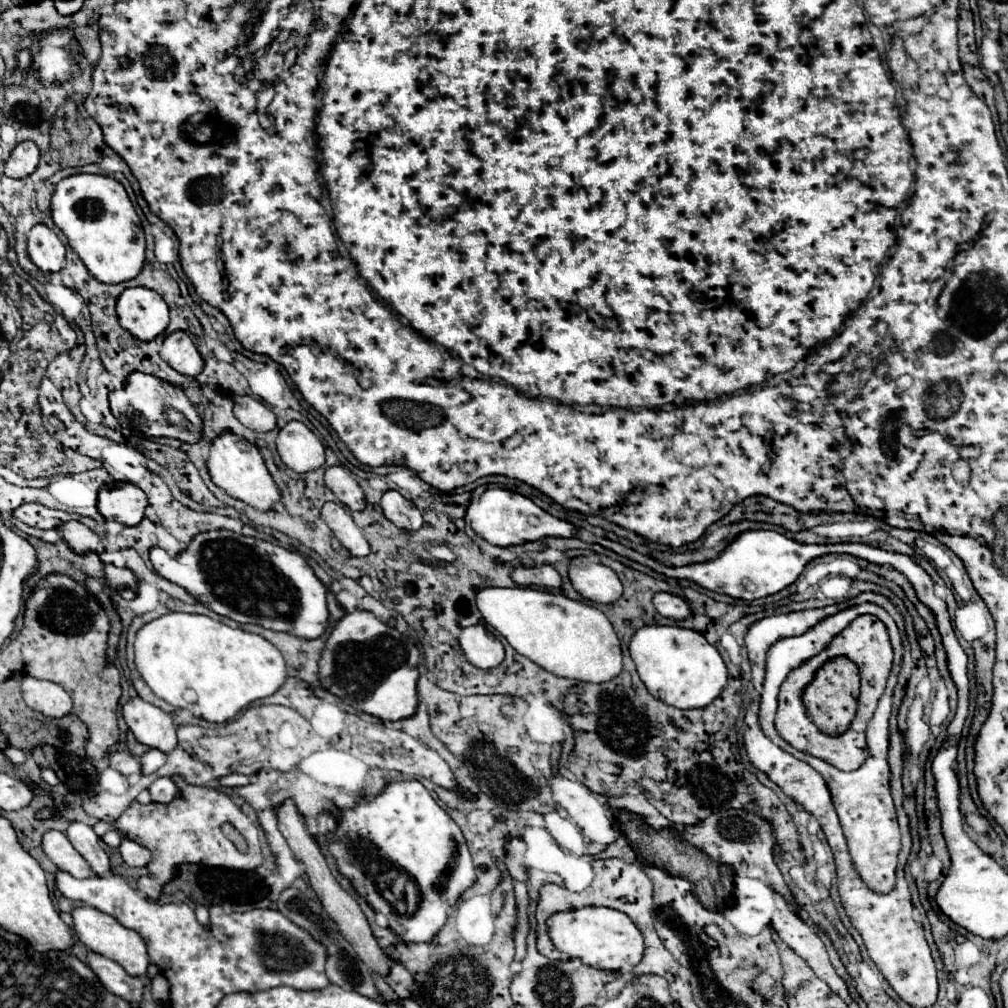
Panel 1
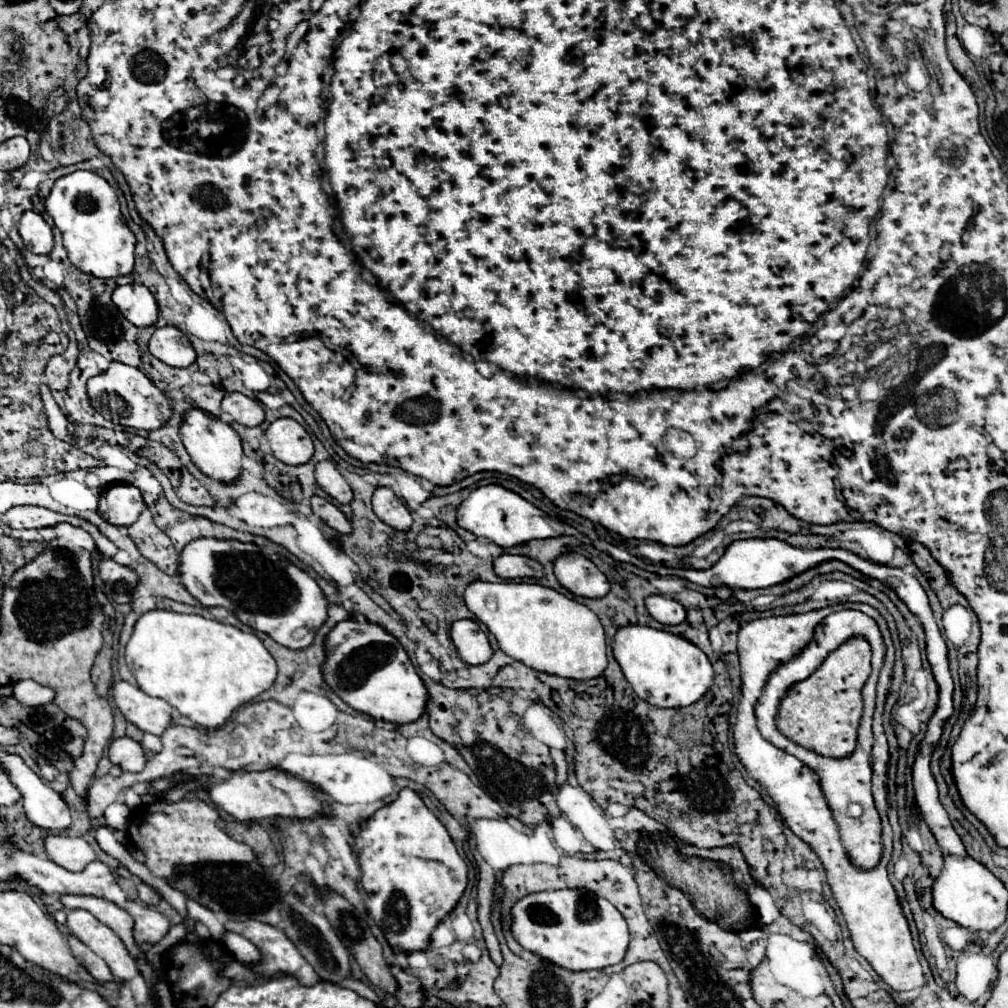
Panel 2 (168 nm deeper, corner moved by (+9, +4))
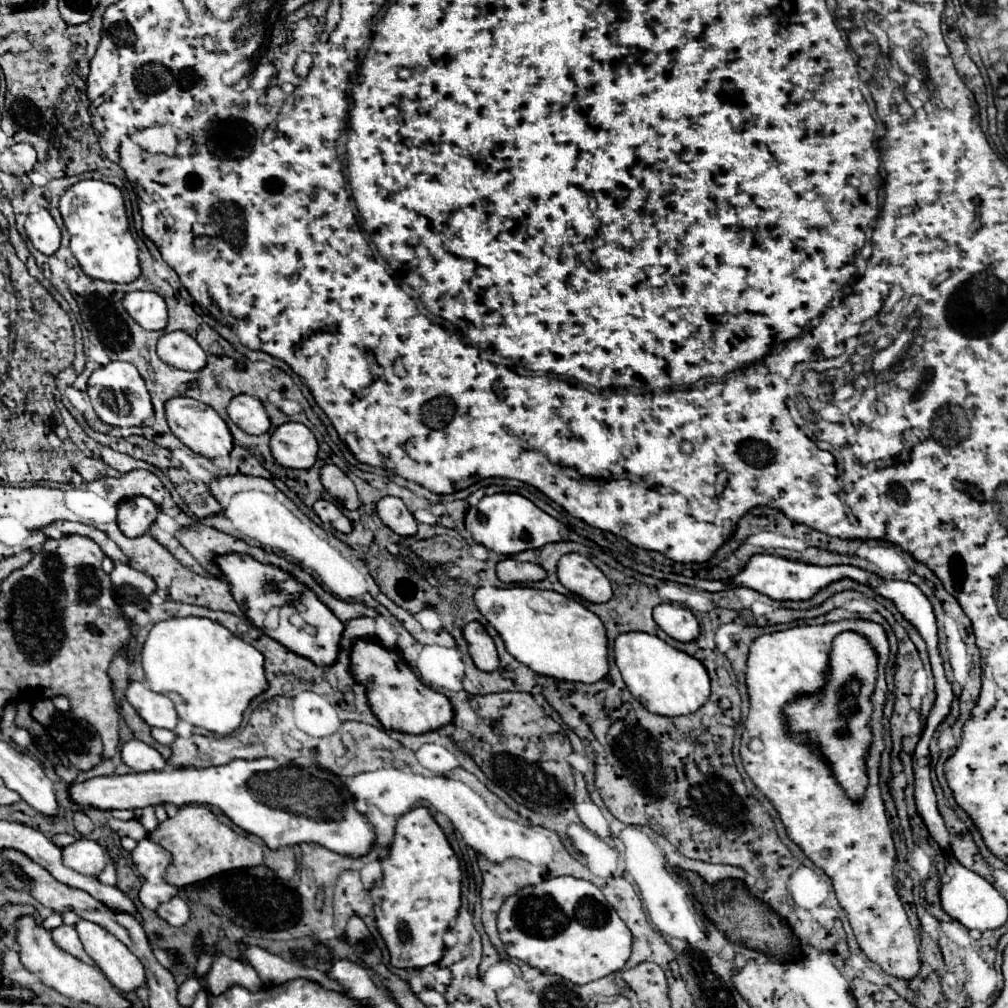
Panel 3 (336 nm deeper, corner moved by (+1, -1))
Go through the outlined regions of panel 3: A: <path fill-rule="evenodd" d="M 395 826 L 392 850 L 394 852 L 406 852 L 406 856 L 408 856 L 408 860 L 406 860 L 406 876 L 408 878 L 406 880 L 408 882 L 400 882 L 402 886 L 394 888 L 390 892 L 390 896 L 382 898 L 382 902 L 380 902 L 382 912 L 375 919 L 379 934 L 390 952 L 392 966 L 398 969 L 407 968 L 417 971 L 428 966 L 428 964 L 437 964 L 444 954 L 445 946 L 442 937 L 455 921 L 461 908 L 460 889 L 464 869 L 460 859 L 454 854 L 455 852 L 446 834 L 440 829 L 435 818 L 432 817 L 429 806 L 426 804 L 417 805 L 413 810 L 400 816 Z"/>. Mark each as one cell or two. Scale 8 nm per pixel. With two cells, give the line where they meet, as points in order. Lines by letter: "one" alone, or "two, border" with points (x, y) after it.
A: one

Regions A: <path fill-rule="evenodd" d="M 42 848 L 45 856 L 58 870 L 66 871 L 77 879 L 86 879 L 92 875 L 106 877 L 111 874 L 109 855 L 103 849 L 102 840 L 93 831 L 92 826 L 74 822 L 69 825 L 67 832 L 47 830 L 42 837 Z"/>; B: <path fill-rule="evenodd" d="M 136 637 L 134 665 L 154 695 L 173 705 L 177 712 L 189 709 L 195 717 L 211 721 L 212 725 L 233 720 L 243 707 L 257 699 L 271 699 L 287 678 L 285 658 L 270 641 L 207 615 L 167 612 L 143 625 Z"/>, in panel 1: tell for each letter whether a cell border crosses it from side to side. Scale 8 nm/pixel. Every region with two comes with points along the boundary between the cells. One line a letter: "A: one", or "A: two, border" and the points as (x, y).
A: two, border (66, 832), (66, 837), (70, 844), (87, 862), (92, 874)
B: one

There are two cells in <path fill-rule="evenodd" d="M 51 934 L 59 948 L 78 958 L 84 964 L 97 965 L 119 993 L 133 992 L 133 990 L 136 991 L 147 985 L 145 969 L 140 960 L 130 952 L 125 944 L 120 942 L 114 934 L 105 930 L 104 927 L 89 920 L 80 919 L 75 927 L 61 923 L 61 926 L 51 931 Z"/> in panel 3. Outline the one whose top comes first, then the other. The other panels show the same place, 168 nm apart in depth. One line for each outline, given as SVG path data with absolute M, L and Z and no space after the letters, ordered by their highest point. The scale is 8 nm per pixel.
M80 919L75 927L78 937L82 945L84 945L84 950L94 960L95 965L104 972L106 978L119 993L133 992L133 990L136 991L140 987L147 985L144 966L114 934L110 934L104 927L89 920Z
M61 923L61 926L54 928L51 934L59 948L65 950L65 952L68 952L71 956L78 958L78 960L81 960L84 964L89 964L90 966L95 965L94 960L92 960L86 953L86 950L84 950L84 945L82 945L78 937L76 927Z

